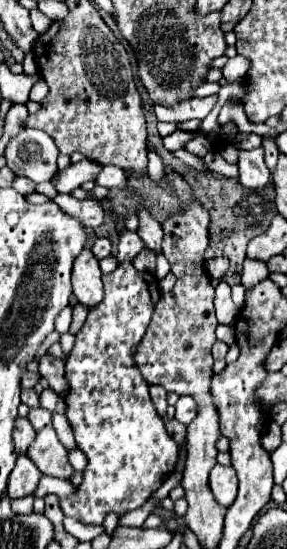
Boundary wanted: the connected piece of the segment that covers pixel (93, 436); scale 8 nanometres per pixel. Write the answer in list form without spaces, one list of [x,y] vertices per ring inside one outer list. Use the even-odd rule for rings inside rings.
[[[123,262],[115,272],[103,276],[103,284],[103,302],[89,310],[83,328],[75,336],[77,340],[65,368],[69,380],[69,396],[65,398],[67,420],[75,432],[77,448],[85,452],[89,464],[83,470],[83,484],[79,486],[77,494],[63,498],[61,508],[65,516],[85,524],[101,524],[109,512],[123,514],[143,506],[143,502],[163,484],[177,460],[177,444],[165,430],[163,418],[155,410],[155,404],[149,396],[149,384],[143,380],[133,360],[135,348],[139,346],[155,312],[155,304],[161,298],[159,280],[151,272],[135,270],[131,262]]]

